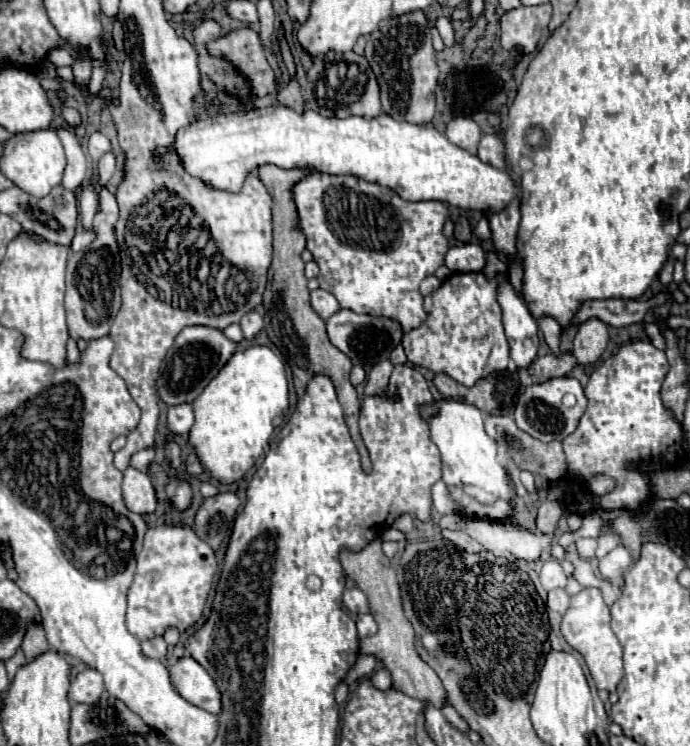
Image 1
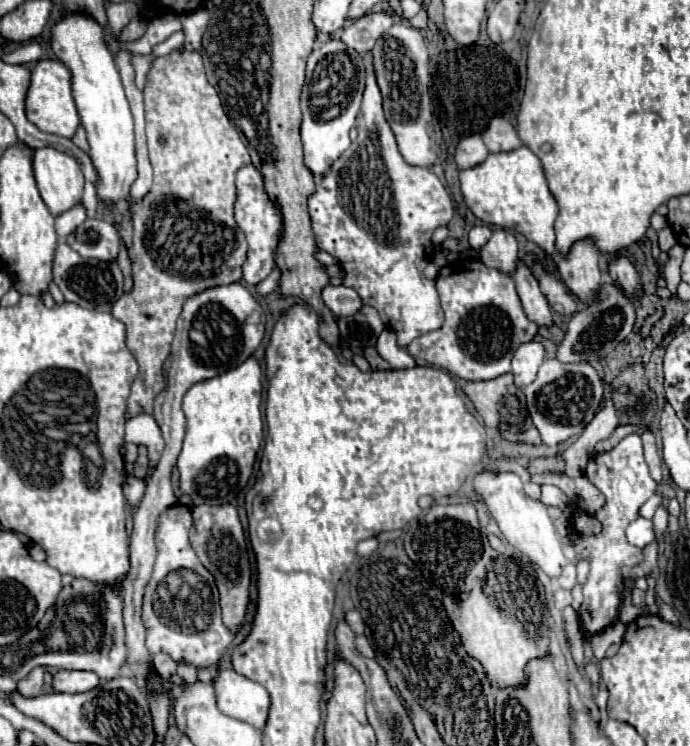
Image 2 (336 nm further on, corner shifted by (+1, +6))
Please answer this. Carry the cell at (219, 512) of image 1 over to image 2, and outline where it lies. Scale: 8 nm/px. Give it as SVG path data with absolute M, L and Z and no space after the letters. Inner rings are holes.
M196 505L192 507L194 529L190 533L190 543L200 559L200 563L214 575L220 591L220 607L224 625L236 633L246 615L248 605L248 587L250 587L250 561L248 545L244 539L244 529L238 519L236 507L226 505Z

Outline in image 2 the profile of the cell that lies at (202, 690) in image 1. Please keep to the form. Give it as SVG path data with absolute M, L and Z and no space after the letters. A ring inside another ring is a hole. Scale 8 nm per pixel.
M218 669L212 679L216 691L216 705L228 717L240 719L256 729L262 729L268 717L268 691L234 669Z

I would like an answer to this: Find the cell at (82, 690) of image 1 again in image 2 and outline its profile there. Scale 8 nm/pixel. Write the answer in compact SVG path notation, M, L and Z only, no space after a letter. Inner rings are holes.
M58 671L52 687L60 693L84 693L98 685L98 675L92 671Z

